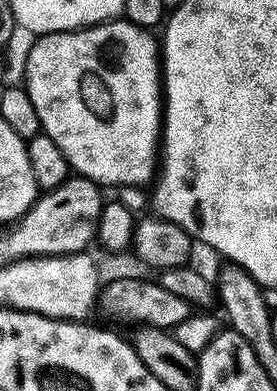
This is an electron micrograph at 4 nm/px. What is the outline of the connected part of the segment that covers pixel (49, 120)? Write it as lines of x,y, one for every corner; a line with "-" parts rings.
127,20
99,22
97,26
85,26
83,30
60,30
56,34
41,34
28,50
28,59
24,62
24,79
22,85
27,90
34,108
38,112
40,129
50,136
58,148
62,148
62,156
66,156
69,167
79,177
89,178
101,187
107,186
144,186
155,179
158,173
158,155
162,145
162,50
151,38
149,31
143,26
136,26

